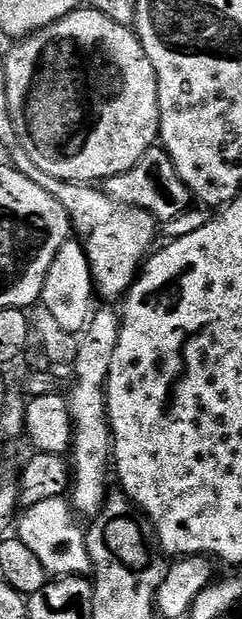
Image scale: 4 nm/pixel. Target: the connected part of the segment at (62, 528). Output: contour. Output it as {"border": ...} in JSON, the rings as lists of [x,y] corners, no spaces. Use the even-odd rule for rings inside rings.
{"border":[[[64,497],[50,501],[38,501],[38,505],[23,508],[22,514],[19,516],[18,537],[31,549],[34,557],[38,557],[38,561],[42,561],[49,576],[87,576],[92,570],[86,531],[83,526],[79,527],[76,524],[76,519],[78,520],[77,512],[71,502]]]}

